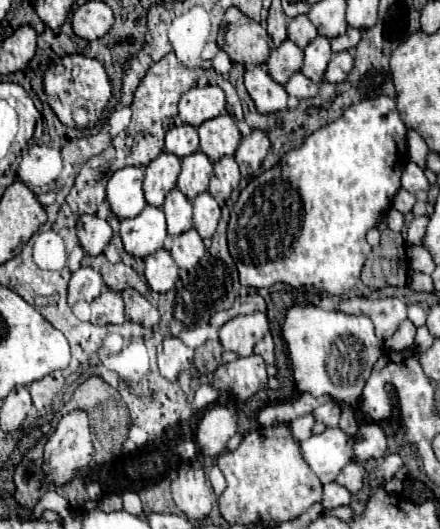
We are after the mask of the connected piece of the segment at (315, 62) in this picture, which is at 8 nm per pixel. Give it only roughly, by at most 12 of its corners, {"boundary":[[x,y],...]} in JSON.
{"boundary":[[315,37],[305,47],[301,73],[321,83],[329,57],[327,37]]}

